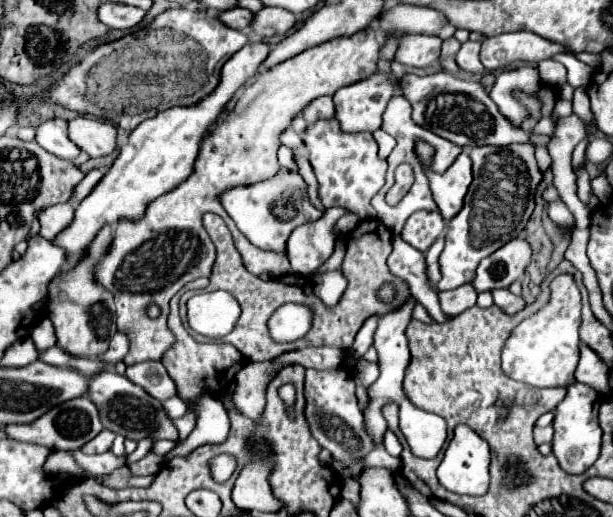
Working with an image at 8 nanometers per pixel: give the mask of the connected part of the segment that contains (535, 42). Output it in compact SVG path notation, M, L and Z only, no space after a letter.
M531 32L499 34L493 38L481 40L481 62L489 70L501 68L517 60L541 62L545 58L551 58L557 52L565 52L565 48L561 44L549 42Z

